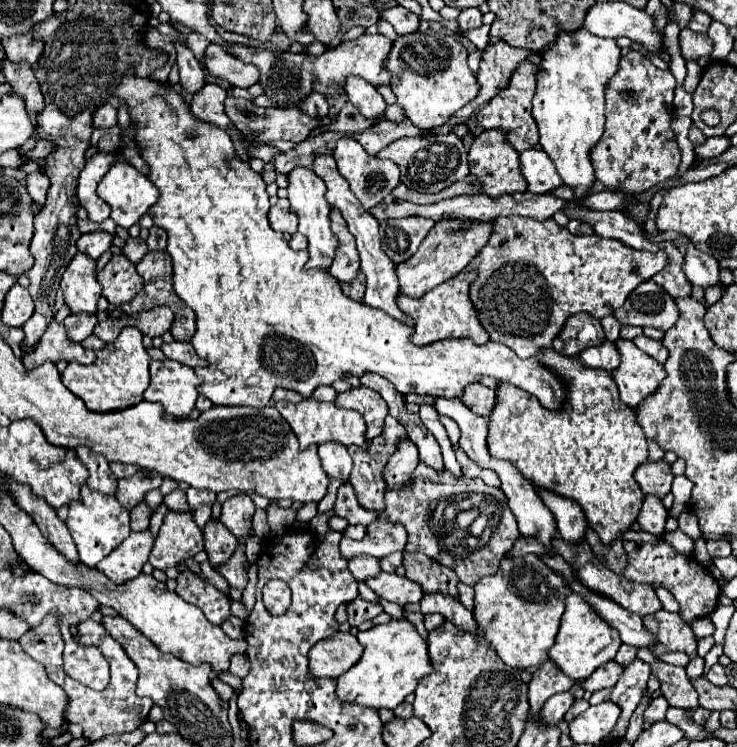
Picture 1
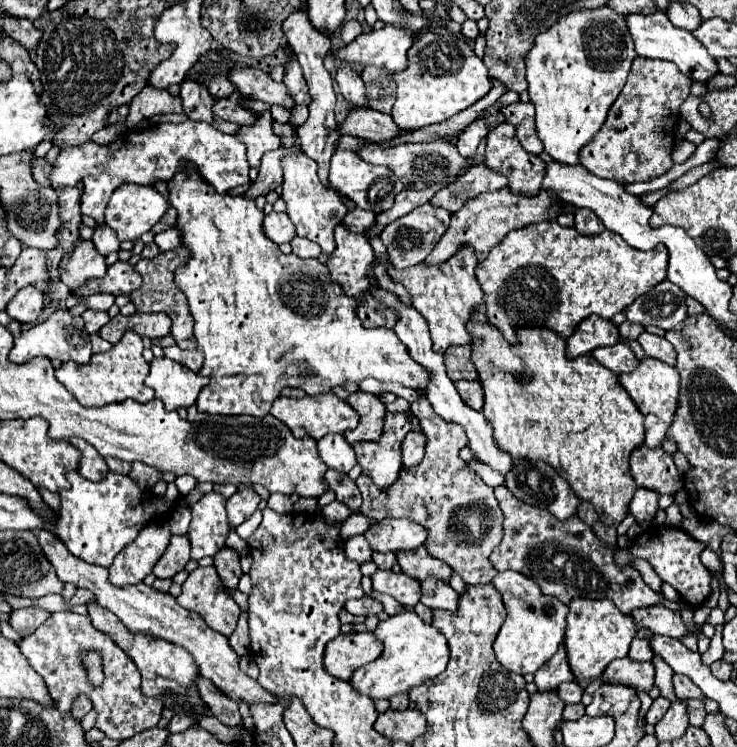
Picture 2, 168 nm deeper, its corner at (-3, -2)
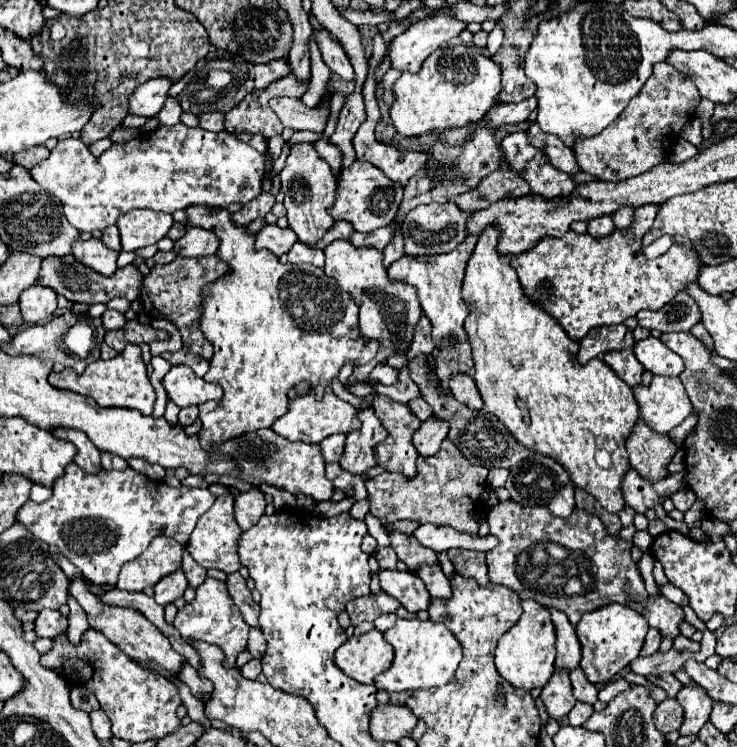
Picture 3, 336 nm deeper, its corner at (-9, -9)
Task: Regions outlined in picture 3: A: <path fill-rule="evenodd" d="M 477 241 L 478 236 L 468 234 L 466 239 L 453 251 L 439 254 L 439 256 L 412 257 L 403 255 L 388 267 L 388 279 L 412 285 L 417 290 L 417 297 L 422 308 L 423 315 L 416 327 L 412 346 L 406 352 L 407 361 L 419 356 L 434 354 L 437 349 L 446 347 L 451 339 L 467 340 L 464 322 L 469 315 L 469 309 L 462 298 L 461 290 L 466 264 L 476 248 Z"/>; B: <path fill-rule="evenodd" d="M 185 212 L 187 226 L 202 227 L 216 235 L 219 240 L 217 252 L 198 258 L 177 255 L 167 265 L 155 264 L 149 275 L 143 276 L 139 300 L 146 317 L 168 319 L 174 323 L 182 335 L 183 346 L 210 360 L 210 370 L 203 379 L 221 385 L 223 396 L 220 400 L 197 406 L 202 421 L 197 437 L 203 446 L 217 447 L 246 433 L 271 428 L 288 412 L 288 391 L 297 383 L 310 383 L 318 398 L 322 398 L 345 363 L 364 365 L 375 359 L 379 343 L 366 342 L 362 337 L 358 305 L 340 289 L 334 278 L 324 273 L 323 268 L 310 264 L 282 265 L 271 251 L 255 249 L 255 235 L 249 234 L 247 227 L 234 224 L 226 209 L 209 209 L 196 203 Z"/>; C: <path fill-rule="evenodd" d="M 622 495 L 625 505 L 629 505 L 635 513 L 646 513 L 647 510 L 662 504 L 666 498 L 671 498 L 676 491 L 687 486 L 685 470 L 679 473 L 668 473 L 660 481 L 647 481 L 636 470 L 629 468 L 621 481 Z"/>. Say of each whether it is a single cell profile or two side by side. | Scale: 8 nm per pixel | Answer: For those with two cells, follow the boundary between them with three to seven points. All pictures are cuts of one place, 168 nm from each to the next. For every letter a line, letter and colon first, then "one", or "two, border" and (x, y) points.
A: two, border (423, 313), (429, 320), (431, 339), (437, 348)
B: two, border (214, 254), (229, 270), (202, 292), (199, 326), (212, 347), (210, 360)
C: one

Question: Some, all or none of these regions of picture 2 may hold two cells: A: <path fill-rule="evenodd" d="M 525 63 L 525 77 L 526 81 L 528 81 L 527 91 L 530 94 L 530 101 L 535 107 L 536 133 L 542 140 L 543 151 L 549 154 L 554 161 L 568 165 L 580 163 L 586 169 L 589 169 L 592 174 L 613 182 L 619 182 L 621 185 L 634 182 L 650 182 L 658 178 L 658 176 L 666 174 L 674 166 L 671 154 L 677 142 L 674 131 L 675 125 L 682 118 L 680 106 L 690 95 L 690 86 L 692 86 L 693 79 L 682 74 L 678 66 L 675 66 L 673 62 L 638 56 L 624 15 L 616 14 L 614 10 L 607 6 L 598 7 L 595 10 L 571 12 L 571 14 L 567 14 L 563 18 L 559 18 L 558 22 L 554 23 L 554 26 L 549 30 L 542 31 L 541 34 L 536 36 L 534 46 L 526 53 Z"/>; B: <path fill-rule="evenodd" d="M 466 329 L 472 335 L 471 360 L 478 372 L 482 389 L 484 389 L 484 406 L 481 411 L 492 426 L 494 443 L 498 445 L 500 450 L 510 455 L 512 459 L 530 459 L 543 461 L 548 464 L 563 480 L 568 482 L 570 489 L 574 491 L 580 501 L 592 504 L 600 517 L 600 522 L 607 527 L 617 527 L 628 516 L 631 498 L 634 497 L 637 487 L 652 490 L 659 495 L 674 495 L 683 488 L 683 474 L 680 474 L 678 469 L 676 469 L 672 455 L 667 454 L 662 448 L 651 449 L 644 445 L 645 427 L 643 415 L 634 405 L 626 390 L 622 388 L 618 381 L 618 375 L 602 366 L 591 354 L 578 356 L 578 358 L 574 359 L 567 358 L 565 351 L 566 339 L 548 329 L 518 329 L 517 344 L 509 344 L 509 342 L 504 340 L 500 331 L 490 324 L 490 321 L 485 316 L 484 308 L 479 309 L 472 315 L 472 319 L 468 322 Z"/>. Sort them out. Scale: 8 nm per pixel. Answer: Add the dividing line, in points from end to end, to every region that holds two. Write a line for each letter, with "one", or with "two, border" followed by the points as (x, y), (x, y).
A: two, border (637, 55), (632, 60), (625, 83), (607, 110), (600, 129), (579, 152), (579, 162)
B: two, border (643, 445), (640, 445), (628, 459), (628, 467), (637, 486)

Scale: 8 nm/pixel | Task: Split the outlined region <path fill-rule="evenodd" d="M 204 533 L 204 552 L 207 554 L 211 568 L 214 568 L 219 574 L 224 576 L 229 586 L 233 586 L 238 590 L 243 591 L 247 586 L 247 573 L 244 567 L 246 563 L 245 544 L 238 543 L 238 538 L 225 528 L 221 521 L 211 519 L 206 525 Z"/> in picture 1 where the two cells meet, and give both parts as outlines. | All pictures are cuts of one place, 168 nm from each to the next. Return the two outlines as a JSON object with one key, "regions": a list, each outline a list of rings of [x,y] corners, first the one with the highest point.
{"regions":[[[[211,519],[206,525],[204,533],[204,552],[207,554],[209,564],[214,570],[223,567],[234,556],[238,545],[238,538],[225,528],[221,521]]],[[[238,543],[235,549],[234,556],[231,556],[230,561],[220,567],[217,572],[224,576],[229,586],[233,586],[238,590],[243,591],[247,586],[247,573],[244,567],[246,563],[245,544]]]]}

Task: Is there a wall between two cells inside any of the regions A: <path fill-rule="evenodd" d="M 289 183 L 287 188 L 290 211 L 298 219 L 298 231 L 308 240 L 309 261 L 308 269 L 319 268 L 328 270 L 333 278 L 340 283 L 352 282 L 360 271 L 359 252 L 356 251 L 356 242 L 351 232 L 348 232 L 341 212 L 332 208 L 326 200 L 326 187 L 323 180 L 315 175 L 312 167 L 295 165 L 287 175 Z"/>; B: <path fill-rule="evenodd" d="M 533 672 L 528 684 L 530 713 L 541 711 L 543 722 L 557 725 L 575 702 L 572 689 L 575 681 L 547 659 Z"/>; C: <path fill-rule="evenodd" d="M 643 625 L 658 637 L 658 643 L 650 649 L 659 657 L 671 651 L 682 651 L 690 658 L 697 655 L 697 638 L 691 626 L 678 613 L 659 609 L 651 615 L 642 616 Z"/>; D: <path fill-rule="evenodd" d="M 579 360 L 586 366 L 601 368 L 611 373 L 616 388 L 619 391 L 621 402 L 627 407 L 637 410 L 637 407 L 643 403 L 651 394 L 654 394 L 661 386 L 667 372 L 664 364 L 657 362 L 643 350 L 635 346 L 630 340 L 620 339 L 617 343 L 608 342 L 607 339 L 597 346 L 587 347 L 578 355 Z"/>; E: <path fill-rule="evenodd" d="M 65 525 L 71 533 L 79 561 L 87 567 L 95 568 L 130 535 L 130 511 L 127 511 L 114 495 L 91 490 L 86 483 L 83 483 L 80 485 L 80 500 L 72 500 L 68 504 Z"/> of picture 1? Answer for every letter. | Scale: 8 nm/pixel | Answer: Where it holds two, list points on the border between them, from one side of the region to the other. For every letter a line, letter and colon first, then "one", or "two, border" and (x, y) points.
A: two, border (332, 208), (329, 214), (329, 227), (337, 240), (337, 246), (328, 269)
B: two, border (571, 690), (553, 693), (544, 702), (540, 710)
C: one
D: two, border (616, 343), (620, 362), (616, 368), (609, 372)
E: one

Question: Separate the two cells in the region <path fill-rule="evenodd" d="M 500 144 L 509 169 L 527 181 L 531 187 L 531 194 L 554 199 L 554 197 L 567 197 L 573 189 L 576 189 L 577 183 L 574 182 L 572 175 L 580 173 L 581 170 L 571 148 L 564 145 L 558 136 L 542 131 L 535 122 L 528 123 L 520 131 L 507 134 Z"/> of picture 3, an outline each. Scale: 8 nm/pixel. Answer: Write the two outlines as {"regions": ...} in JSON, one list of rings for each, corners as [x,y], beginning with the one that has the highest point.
{"regions":[[[[535,122],[528,123],[525,128],[528,132],[529,143],[540,149],[540,152],[544,152],[545,156],[548,156],[550,164],[554,165],[556,169],[568,173],[568,175],[581,172],[578,162],[573,157],[571,148],[564,145],[558,136],[552,136],[542,131]]],[[[526,128],[507,134],[500,144],[509,169],[527,181],[531,187],[531,194],[554,199],[567,197],[576,189],[577,183],[572,175],[556,169],[544,152],[540,152],[540,149],[529,143]]]]}

